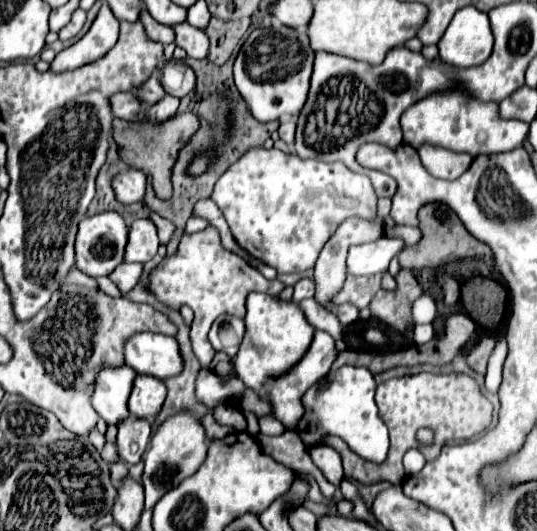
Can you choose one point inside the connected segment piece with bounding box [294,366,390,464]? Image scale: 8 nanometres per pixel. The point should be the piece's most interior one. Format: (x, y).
(346, 408)

